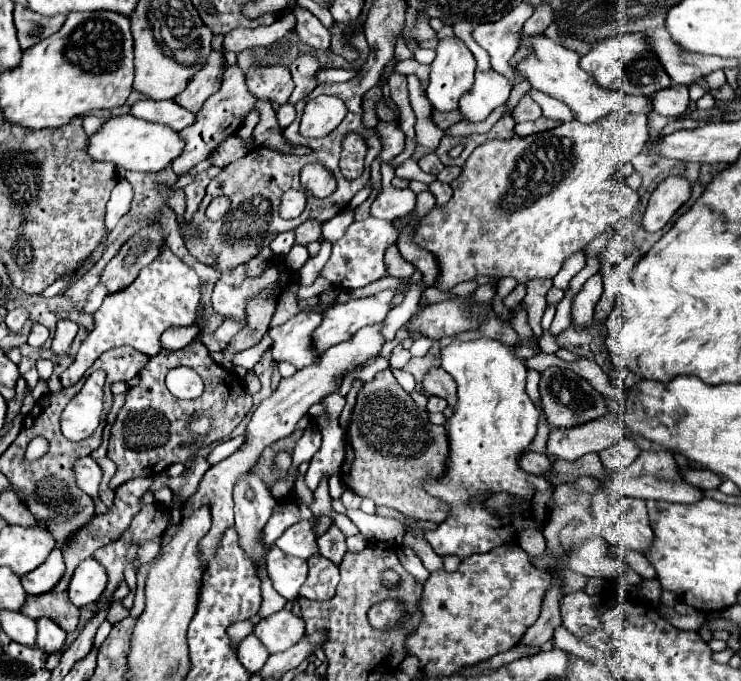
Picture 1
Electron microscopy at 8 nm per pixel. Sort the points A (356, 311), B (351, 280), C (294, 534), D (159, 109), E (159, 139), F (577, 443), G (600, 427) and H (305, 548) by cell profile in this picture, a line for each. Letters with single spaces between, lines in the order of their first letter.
A
B
C H
D
E
F G

